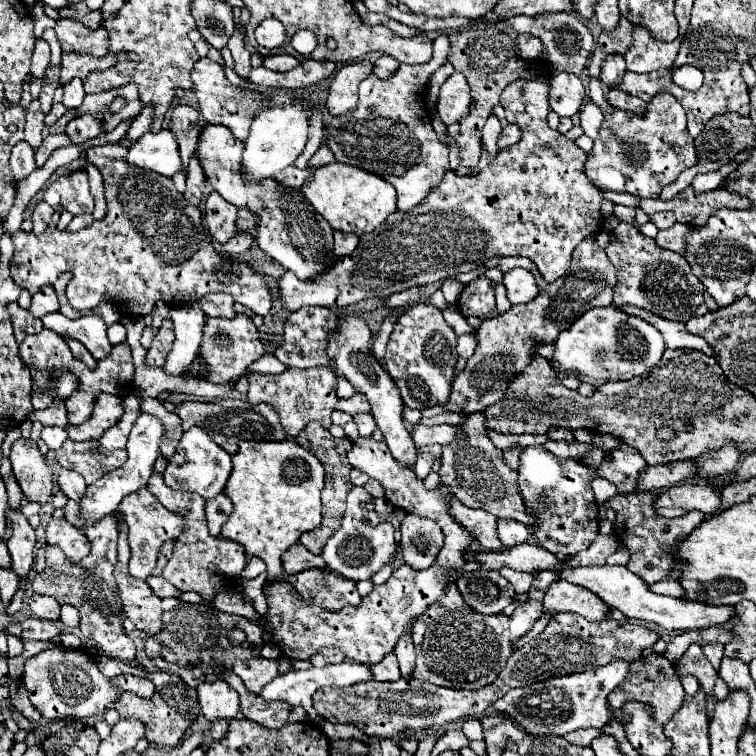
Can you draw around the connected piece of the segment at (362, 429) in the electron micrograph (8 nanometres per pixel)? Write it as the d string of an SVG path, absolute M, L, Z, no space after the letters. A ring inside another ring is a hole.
M359 413L357 417L353 417L353 421L359 425L359 435L361 435L361 437L369 437L369 435L373 435L373 431L377 429L375 419L373 419L371 415Z

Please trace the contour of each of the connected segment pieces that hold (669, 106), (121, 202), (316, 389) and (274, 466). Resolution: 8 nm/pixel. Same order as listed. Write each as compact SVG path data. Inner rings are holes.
M667 91L649 101L643 115L613 109L605 113L599 139L587 157L585 175L603 191L631 193L637 197L659 197L661 189L673 183L681 171L697 163L693 137L687 133L687 113L683 105Z
M103 145L91 147L87 151L89 161L105 161L99 165L105 183L105 199L107 199L107 215L101 221L93 221L93 225L81 229L79 233L65 233L57 229L47 229L41 235L17 231L13 235L15 257L13 257L13 281L22 289L33 295L45 287L53 285L63 271L71 271L77 279L83 279L87 287L85 301L87 307L99 307L101 303L111 303L125 315L147 315L153 311L155 301L165 301L173 305L183 305L195 301L211 291L223 291L233 295L233 299L253 313L265 317L271 309L271 295L265 285L261 273L253 271L247 263L227 261L223 259L211 245L209 233L205 233L201 223L199 207L189 205L183 195L175 189L169 177L159 173L149 173L145 169L137 169L125 161L125 147L121 145Z
M315 367L315 369L287 369L279 375L265 373L249 373L249 393L247 403L269 403L277 409L281 417L281 425L285 425L287 435L297 437L297 433L311 421L321 423L325 429L331 427L331 413L337 407L339 397L335 395L337 373L331 367Z
M239 441L239 451L233 455L233 473L225 493L235 509L221 529L221 537L237 541L245 547L247 555L257 555L267 563L269 579L283 577L281 555L299 541L301 533L313 531L321 525L321 489L325 483L323 465L313 453L295 441Z

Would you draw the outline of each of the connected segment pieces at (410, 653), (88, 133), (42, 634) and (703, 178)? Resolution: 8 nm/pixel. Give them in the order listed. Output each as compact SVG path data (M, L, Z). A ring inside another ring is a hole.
M405 633L405 637L401 637L401 641L397 641L397 649L393 651L399 659L399 667L401 667L401 675L405 679L413 679L413 667L415 667L415 649L413 649L413 641L411 641L411 633Z
M81 115L81 117L75 117L73 121L69 121L65 133L71 137L73 143L85 143L89 139L97 139L99 135L103 135L103 121L93 117L93 115Z
M25 619L21 621L21 641L45 641L52 640L55 635L59 635L61 631L51 623L51 621L43 621L43 619Z
M729 163L729 165L723 165L721 169L717 169L717 171L713 171L713 173L705 173L705 175L697 175L695 179L693 179L693 183L691 183L691 187L693 187L693 191L695 193L705 193L705 191L713 191L713 189L717 189L719 185L721 185L721 181L733 171L733 169L737 169L737 165L733 165L733 163Z

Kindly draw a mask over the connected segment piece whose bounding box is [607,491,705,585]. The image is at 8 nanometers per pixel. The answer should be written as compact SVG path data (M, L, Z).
M641 491L639 493L617 493L607 505L617 513L615 535L631 553L627 569L639 575L649 585L667 577L669 569L673 567L673 555L671 555L673 547L677 545L677 541L687 537L705 519L705 515L699 511L691 511L685 517L677 517L677 519L665 519L653 511L653 495L641 493Z

